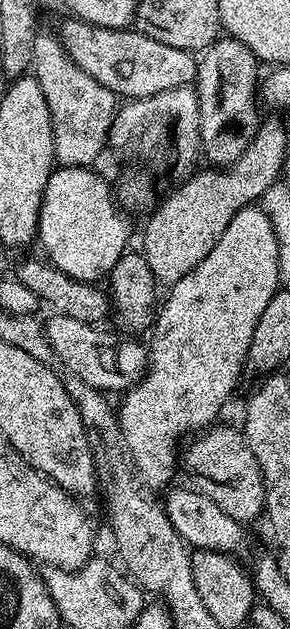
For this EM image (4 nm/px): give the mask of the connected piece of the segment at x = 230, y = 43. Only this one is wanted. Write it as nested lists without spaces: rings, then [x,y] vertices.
[[[219,38],[201,53],[198,62],[196,91],[198,94],[198,139],[201,151],[211,165],[227,168],[244,154],[258,132],[260,115],[260,61],[244,42]]]

